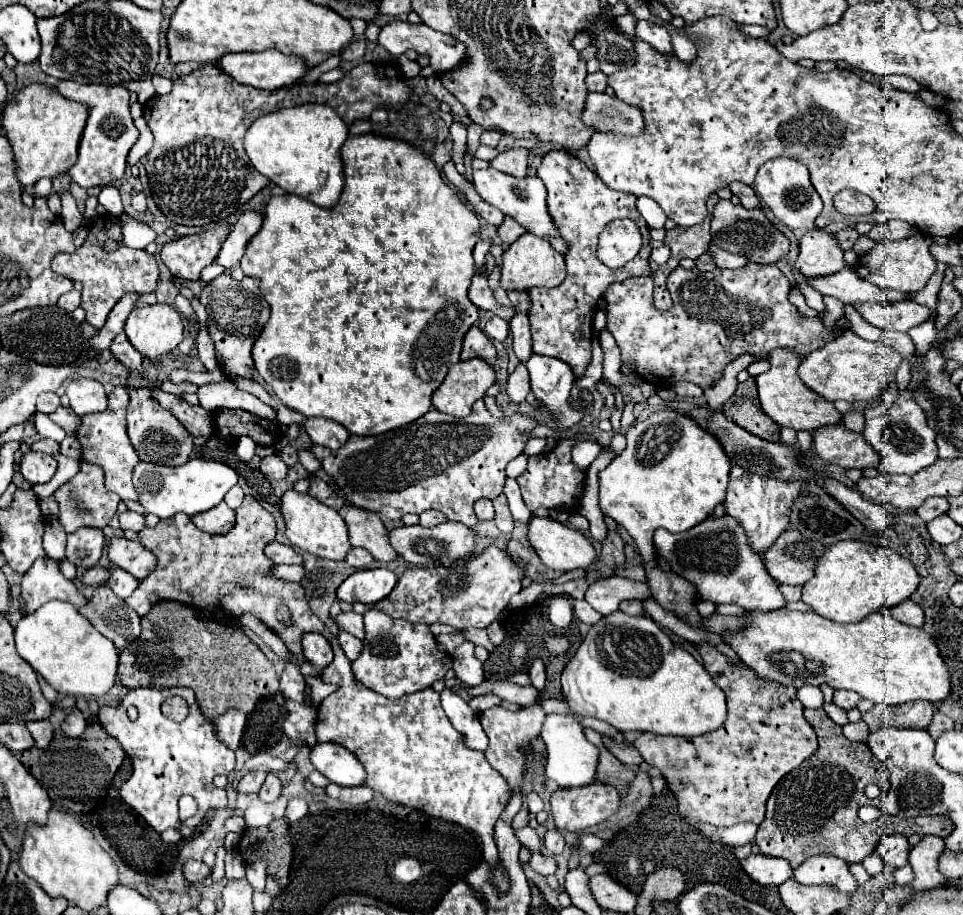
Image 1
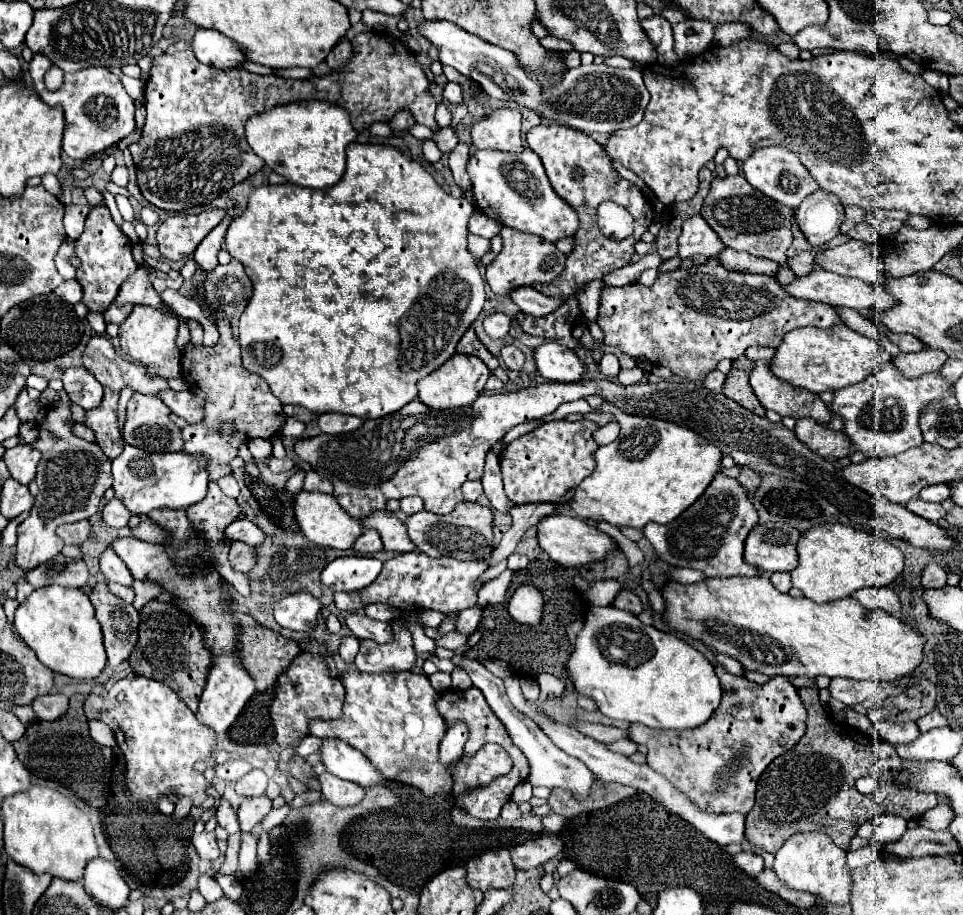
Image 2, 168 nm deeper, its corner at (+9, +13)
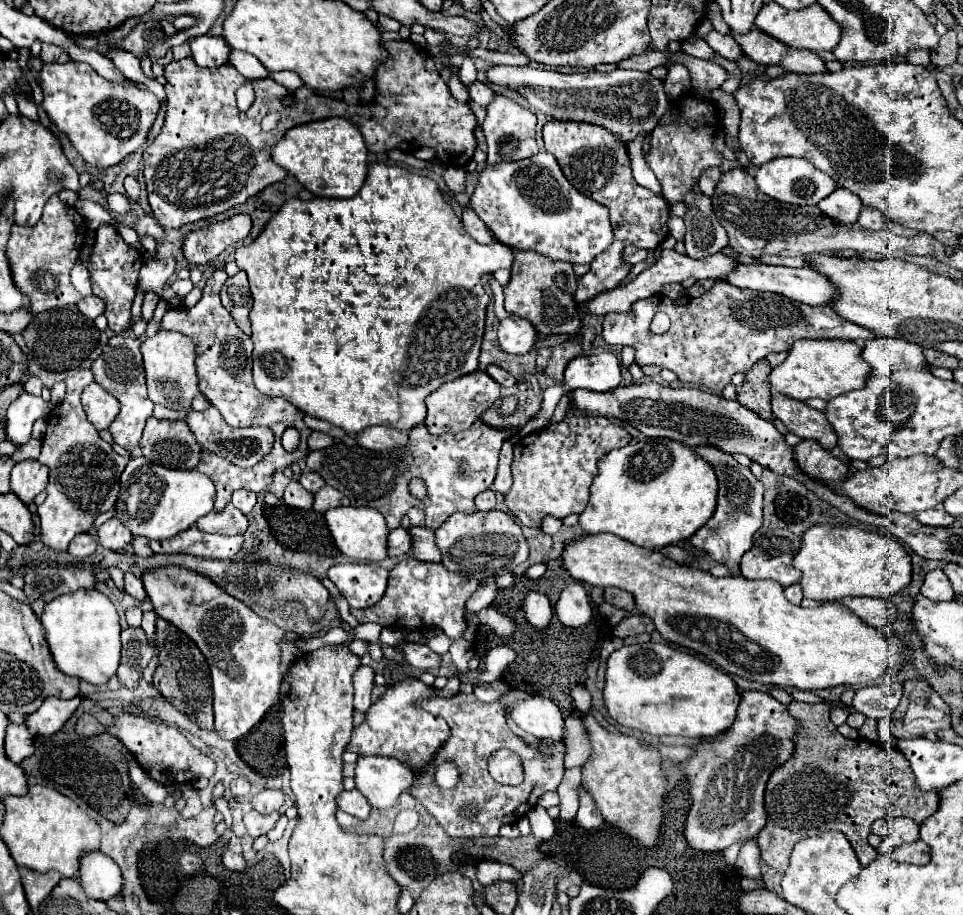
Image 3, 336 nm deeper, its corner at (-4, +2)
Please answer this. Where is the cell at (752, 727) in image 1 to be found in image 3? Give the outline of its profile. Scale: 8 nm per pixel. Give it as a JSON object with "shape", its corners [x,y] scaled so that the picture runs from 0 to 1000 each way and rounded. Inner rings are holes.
{"shape":[[[775,755],[771,760],[764,788],[750,803],[750,808],[723,816],[721,827],[708,834],[710,847],[714,849],[714,856],[717,856],[717,869],[719,869],[719,882],[714,886],[710,913],[719,928],[729,932],[746,932],[764,919],[783,917],[789,910],[789,906],[795,902],[795,886],[793,886],[795,854],[800,845],[820,827],[822,814],[825,814],[822,803],[829,799],[827,795],[829,795],[829,788],[818,781],[816,770],[808,768],[798,757]]]}

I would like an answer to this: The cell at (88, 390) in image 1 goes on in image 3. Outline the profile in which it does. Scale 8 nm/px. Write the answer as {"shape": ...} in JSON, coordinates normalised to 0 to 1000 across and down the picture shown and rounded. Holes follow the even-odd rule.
{"shape":[[[93,419],[85,430],[85,443],[91,460],[102,469],[112,469],[125,449],[125,438],[108,427],[102,419]]]}

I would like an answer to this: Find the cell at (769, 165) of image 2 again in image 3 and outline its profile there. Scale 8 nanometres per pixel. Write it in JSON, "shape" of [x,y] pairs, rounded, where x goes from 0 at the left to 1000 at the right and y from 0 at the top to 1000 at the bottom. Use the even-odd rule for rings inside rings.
{"shape":[[[808,172],[793,178],[785,187],[785,202],[791,211],[800,213],[802,217],[812,222],[822,222],[822,224],[849,224],[856,215],[860,215],[868,207],[864,193],[856,191],[841,176],[827,174],[827,172]]]}

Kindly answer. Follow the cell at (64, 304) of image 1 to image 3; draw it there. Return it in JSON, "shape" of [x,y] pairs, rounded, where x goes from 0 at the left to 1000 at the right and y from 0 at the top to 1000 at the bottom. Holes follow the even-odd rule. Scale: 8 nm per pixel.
{"shape":[[[93,322],[93,325],[87,325],[87,327],[81,331],[81,338],[83,338],[89,346],[100,349],[102,344],[106,344],[106,342],[108,342],[110,331],[108,331],[106,327],[102,327],[100,322]]]}

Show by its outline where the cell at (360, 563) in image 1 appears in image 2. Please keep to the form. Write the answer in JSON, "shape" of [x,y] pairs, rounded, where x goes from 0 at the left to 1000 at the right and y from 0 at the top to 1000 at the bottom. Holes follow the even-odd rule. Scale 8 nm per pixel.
{"shape":[[[379,579],[379,581],[369,590],[369,595],[367,595],[367,601],[373,603],[373,605],[379,605],[379,608],[389,605],[389,603],[394,603],[396,599],[398,599],[398,595],[396,595],[396,588],[394,588],[394,584],[391,584],[389,579]]]}

